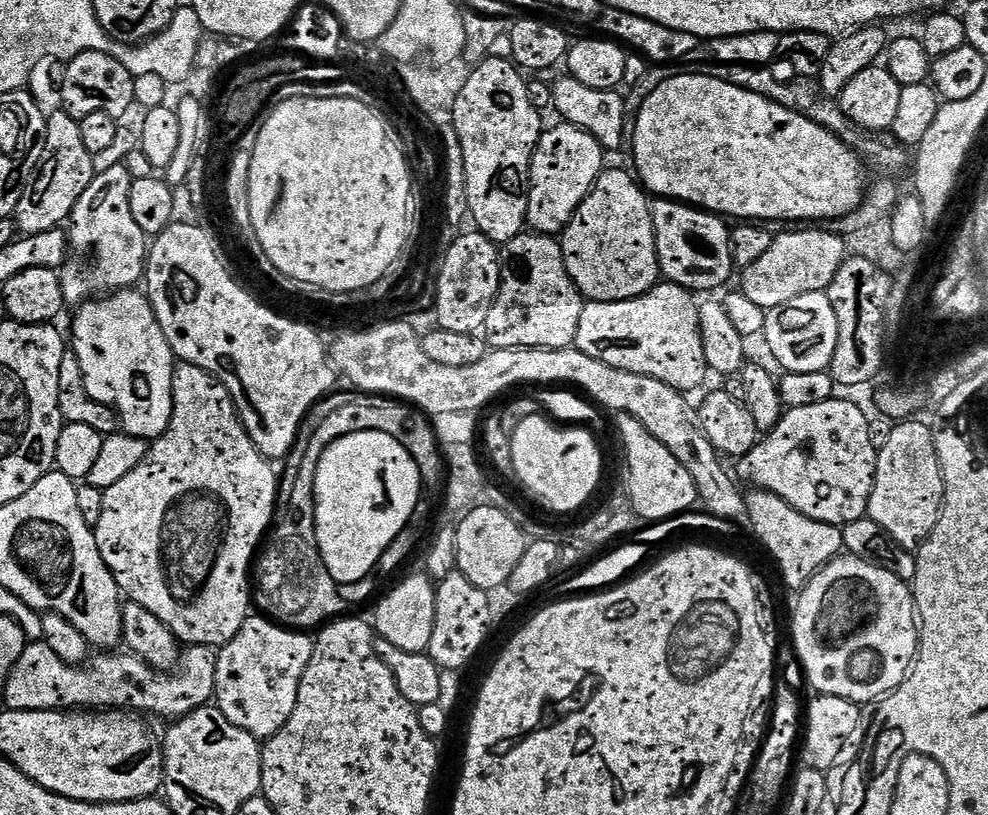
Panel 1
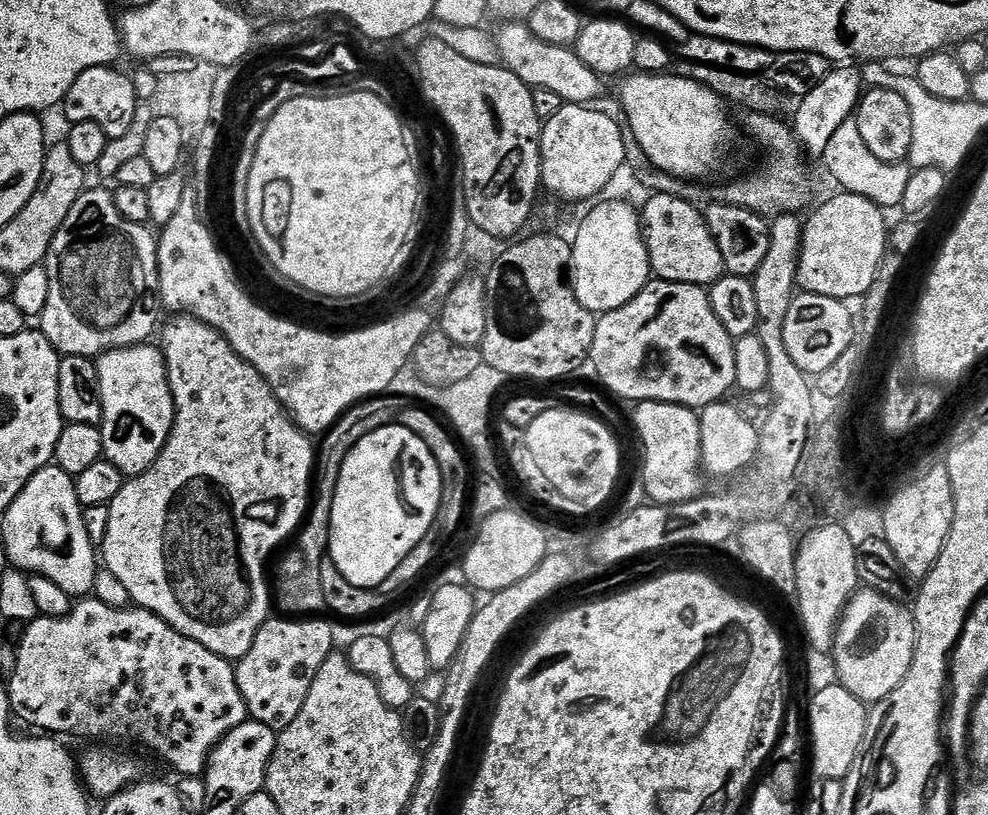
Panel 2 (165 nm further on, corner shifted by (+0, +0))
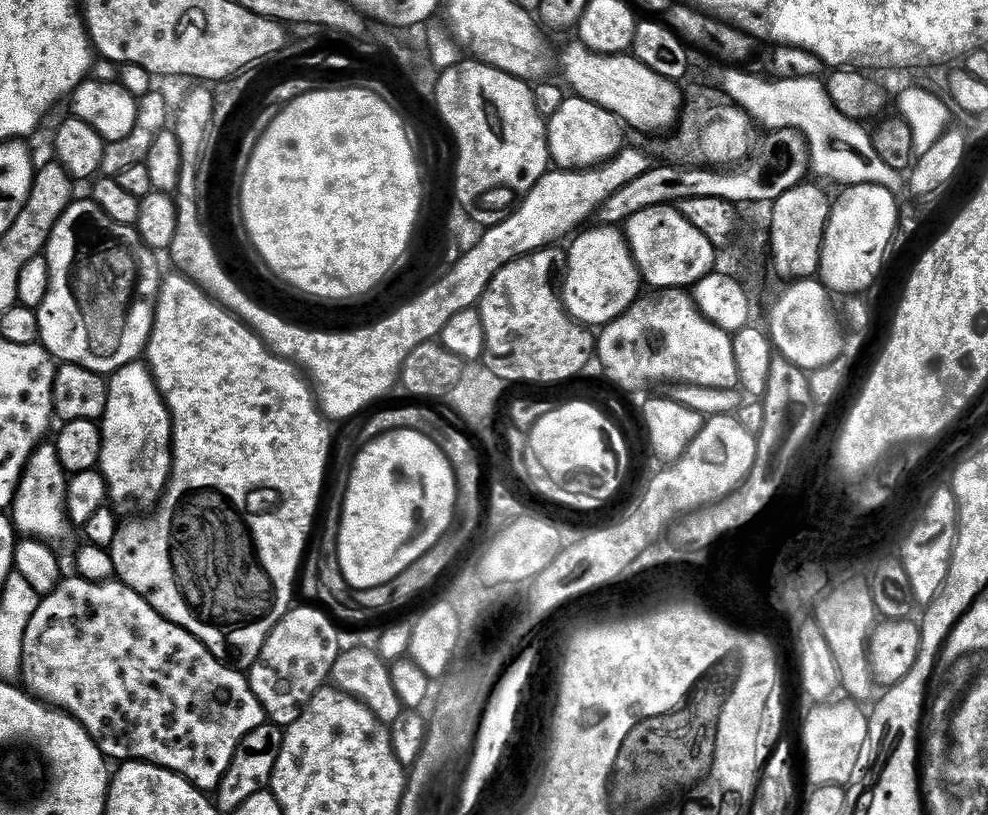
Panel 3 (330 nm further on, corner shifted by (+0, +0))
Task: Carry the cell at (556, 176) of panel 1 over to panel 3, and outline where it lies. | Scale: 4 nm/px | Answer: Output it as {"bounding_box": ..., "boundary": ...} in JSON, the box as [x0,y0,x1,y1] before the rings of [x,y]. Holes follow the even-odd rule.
{"bounding_box":[546,94,625,168],"boundary":[[[575,94],[562,102],[562,108],[553,117],[546,120],[548,126],[548,149],[551,150],[552,164],[556,168],[593,168],[605,164],[625,147],[623,120],[602,110],[594,102],[586,102]]]}

